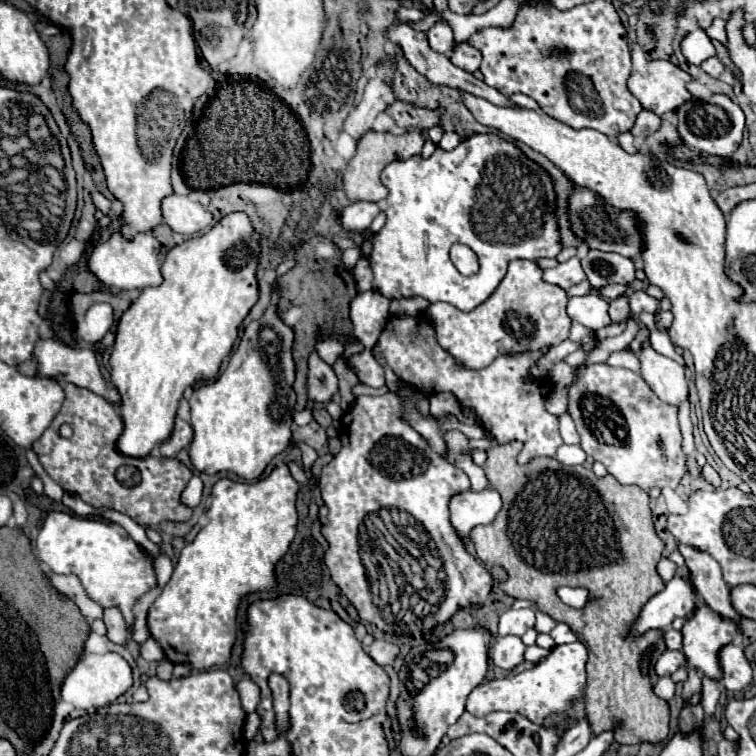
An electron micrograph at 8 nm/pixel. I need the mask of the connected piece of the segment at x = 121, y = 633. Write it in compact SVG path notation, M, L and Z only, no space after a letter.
M117 606L105 608L103 622L107 624L107 638L111 642L125 644L125 640L127 640L127 624L125 624L125 618L123 618L123 614L121 614L121 610Z

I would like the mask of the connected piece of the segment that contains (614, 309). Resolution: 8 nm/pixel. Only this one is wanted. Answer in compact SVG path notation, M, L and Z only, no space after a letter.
M623 294L623 296L615 298L615 300L609 300L609 306L611 306L609 316L611 316L613 322L619 322L619 320L629 316L629 296L627 294Z

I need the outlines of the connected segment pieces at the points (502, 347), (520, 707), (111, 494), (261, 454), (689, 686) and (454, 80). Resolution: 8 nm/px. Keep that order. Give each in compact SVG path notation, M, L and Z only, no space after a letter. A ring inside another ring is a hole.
M511 260L509 270L495 292L477 308L463 312L449 302L435 302L425 316L437 330L437 342L469 368L483 368L503 352L535 350L561 344L569 338L571 318L567 316L567 292L547 284L535 260Z
M575 640L571 644L561 644L551 650L537 666L501 680L491 680L479 684L467 698L467 706L475 708L515 708L515 712L531 712L531 722L543 724L543 718L551 712L563 712L569 708L571 700L581 696L585 690L585 662L587 648Z
M65 384L65 402L55 416L53 424L43 432L43 436L33 444L33 452L39 456L45 472L69 494L77 494L83 502L91 506L109 506L121 514L131 516L141 526L157 526L165 520L183 522L189 520L191 510L181 504L179 496L187 486L193 472L179 462L177 458L153 456L131 458L117 450L117 440L123 432L123 418L117 408L109 404L105 398L93 394L87 388L79 388L75 384ZM61 424L69 424L73 428L71 438L61 438ZM121 464L133 464L141 472L141 484L127 488L117 482L115 470Z
M273 296L271 306L263 312L259 320L253 320L245 326L243 338L237 350L231 354L225 370L213 380L193 390L189 398L191 406L191 426L193 442L189 448L191 462L195 470L215 474L215 472L235 472L247 480L257 480L265 466L291 442L291 424L295 408L295 360L293 360L293 328L289 328L277 312L279 296Z
M687 668L687 680L685 680L685 684L683 684L683 698L685 700L689 700L689 696L693 694L693 692L699 692L701 690L701 676L697 674L697 670L695 668Z
M399 24L399 26L393 26L393 28L387 32L387 38L389 38L393 44L399 44L401 50L403 50L403 56L409 60L409 64L411 64L419 74L423 74L427 80L431 80L433 84L449 86L449 88L457 88L457 90L461 90L461 92L469 92L469 94L479 96L479 98L485 98L485 100L489 100L489 102L493 102L493 104L497 104L497 106L521 108L519 104L513 104L507 96L503 96L501 92L493 90L491 86L485 86L485 82L477 80L471 72L453 66L445 54L437 54L435 50L431 50L429 44L427 44L425 32L417 32L417 30L413 30L411 26L407 26L407 24Z

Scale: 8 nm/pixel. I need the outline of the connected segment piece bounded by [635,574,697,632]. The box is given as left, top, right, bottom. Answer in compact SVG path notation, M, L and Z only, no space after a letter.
M675 574L663 592L655 594L641 610L639 620L635 624L635 632L645 632L651 628L665 630L671 626L671 622L681 616L685 618L689 612L695 610L697 594L689 580Z

